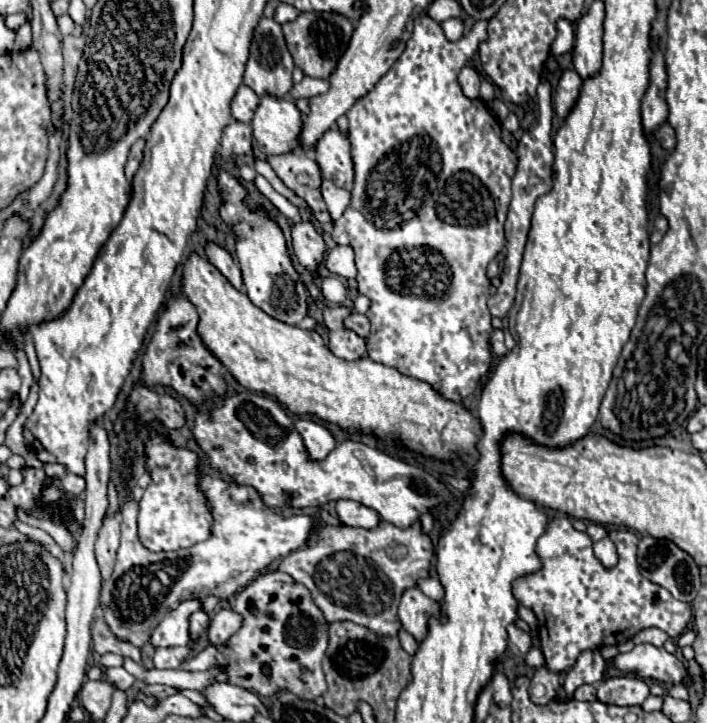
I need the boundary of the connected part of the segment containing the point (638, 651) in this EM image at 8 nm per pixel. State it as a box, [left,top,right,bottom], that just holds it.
[613,644,691,684]

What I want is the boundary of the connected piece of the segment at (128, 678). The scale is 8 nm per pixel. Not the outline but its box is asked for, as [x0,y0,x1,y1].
[105,668,135,690]

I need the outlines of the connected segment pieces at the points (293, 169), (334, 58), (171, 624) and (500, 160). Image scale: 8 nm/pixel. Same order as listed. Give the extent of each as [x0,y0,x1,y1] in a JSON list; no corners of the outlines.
[[267,152,325,210],[283,12,355,78],[151,598,203,646],[331,14,515,402]]

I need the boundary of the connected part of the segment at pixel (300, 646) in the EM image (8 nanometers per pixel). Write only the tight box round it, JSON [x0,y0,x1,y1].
[217,570,329,702]

